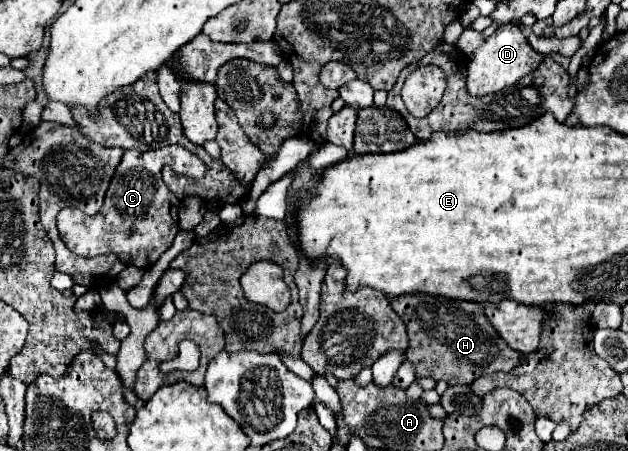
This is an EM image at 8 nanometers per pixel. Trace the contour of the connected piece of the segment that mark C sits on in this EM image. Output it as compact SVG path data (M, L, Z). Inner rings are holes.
M136 151L124 153L124 159L110 181L100 213L90 217L76 207L66 207L58 213L56 223L60 237L74 255L96 257L102 253L116 253L128 265L146 269L152 267L172 245L176 233L180 231L176 225L180 199L164 185L162 167L158 169L146 155L148 153ZM148 167L154 171L154 175L148 171Z

